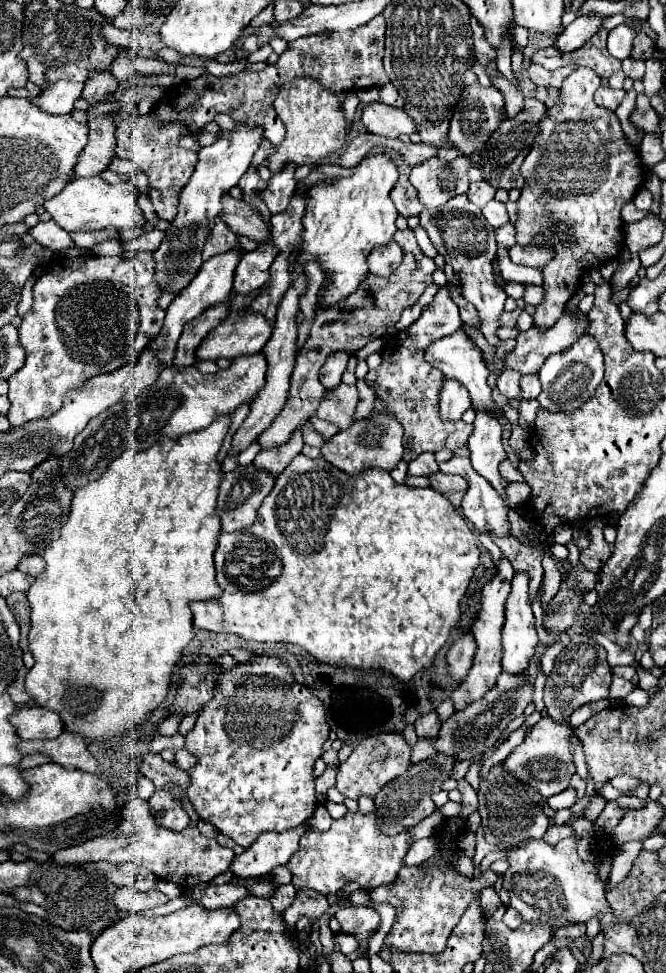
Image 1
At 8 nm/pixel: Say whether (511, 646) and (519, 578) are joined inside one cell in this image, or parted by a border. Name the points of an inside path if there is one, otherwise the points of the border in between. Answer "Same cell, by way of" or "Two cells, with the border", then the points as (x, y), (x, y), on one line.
Same cell, by way of (512, 612)

